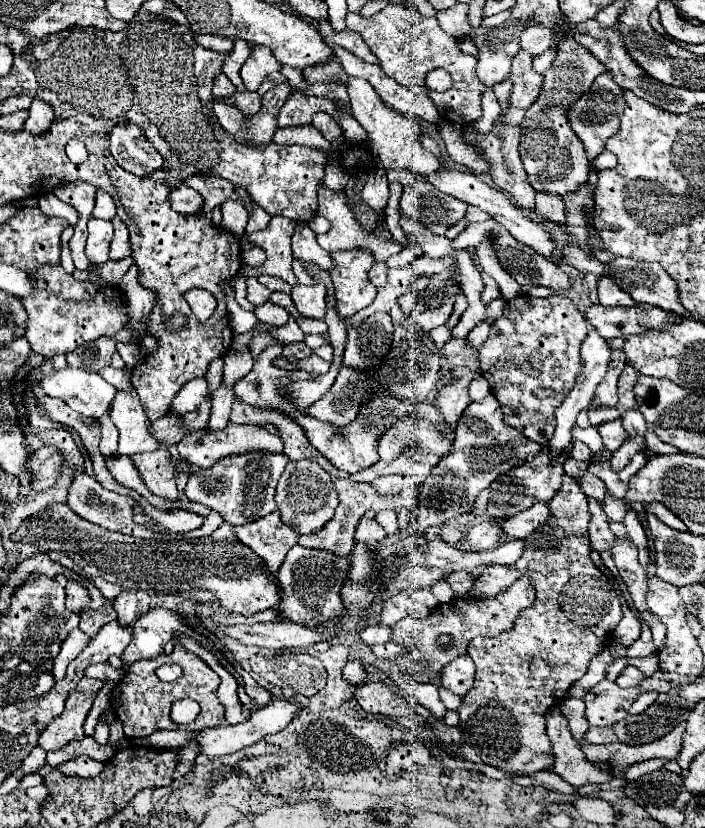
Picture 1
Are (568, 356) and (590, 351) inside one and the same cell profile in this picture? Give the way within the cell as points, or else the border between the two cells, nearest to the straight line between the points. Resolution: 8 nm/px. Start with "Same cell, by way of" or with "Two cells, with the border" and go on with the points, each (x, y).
Two cells, with the border (554, 435), (556, 409), (562, 404), (570, 389), (572, 389), (573, 384), (576, 382), (577, 374), (580, 374), (580, 347), (590, 329)

